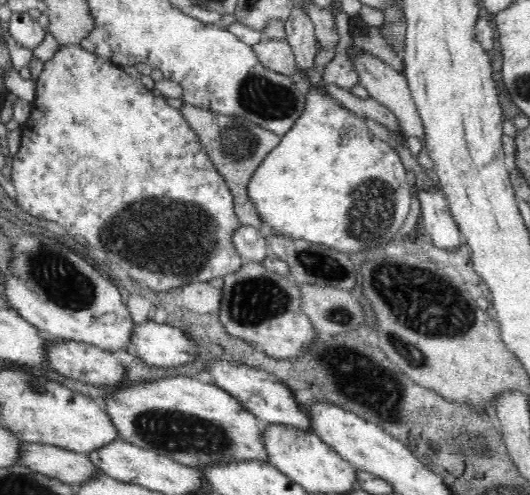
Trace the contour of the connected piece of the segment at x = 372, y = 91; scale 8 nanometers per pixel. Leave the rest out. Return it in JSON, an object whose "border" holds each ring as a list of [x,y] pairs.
{"border":[[[367,51],[365,54],[358,54],[358,58],[351,62],[352,66],[355,66],[357,70],[358,82],[367,90],[367,94],[380,104],[383,104],[387,109],[390,109],[398,117],[406,136],[416,136],[423,143],[423,130],[418,116],[418,107],[415,106],[414,99],[411,98],[404,74],[394,70],[394,68]]]}

